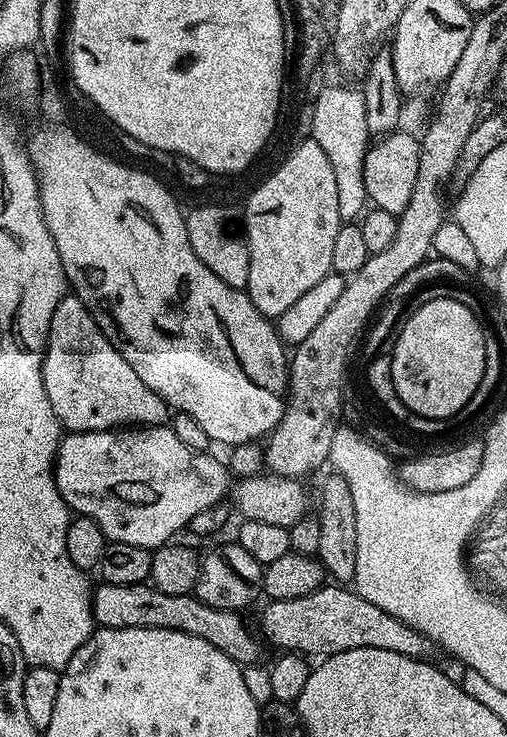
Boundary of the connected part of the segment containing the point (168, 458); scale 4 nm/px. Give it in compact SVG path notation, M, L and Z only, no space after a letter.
M128 426L123 430L113 430L111 432L68 432L63 437L56 451L54 461L54 475L56 485L58 486L58 494L62 494L62 498L68 503L69 509L77 516L85 516L94 522L98 522L98 526L102 530L102 534L114 544L129 544L130 546L142 546L149 550L161 548L163 544L169 543L173 539L175 532L180 532L189 527L192 519L196 514L206 510L208 507L221 503L225 499L228 492L228 478L230 472L227 467L212 457L208 452L192 452L190 446L186 446L180 439L178 434L174 434L171 427L168 426Z

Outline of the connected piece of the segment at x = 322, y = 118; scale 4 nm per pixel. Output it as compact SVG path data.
M323 85L315 101L311 139L318 142L333 167L337 183L339 218L343 223L357 221L365 211L368 197L365 188L364 164L372 138L366 121L363 93L340 86Z

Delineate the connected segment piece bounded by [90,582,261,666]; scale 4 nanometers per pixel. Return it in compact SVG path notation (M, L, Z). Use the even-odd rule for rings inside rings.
M148 582L130 586L97 583L92 593L90 616L101 628L161 628L190 634L194 638L202 638L202 642L210 642L210 646L218 646L218 650L222 650L241 666L257 663L261 659L261 641L254 632L252 637L240 612L211 608L195 594L162 594L162 590L152 587Z

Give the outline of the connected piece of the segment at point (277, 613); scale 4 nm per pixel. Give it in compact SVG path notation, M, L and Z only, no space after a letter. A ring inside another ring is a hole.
M321 586L302 598L268 600L260 612L259 635L269 640L274 647L288 654L303 654L305 657L327 658L342 654L346 650L377 648L390 650L394 654L409 656L415 660L428 660L434 651L432 641L427 640L418 630L406 626L394 614L378 610L374 602L366 602L348 586Z

